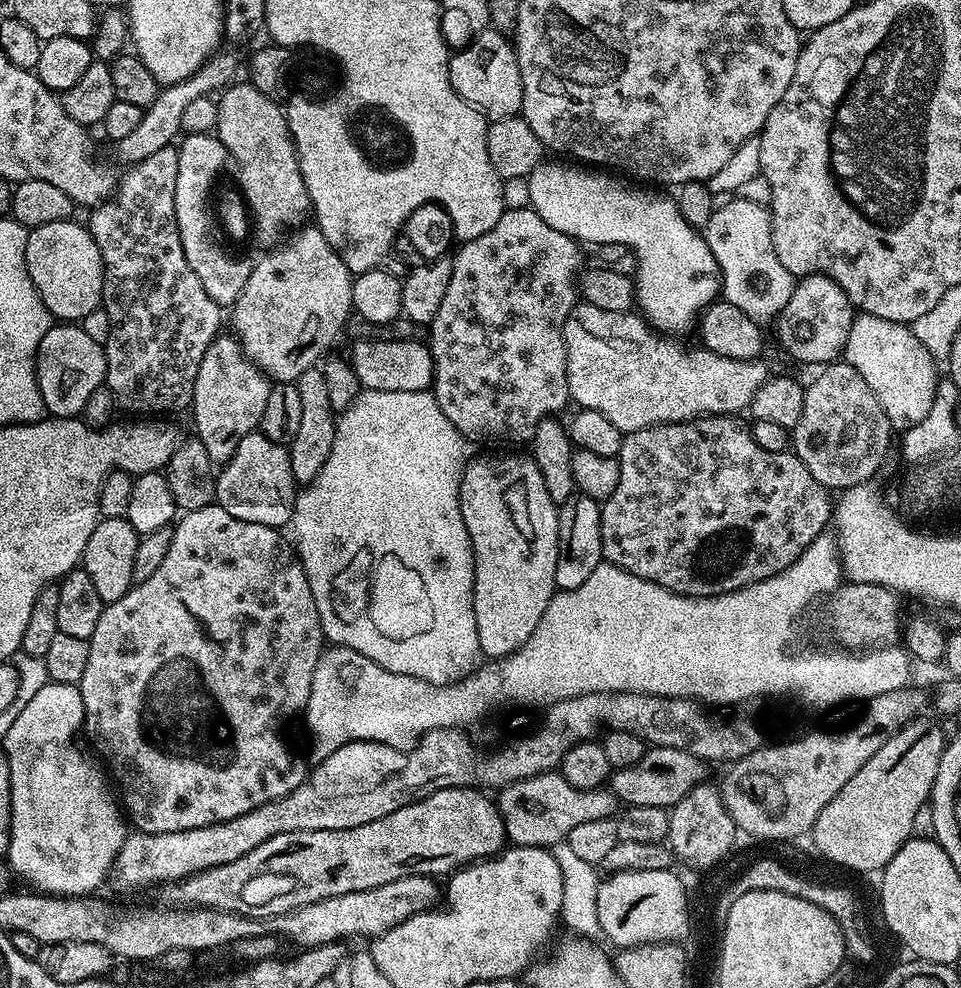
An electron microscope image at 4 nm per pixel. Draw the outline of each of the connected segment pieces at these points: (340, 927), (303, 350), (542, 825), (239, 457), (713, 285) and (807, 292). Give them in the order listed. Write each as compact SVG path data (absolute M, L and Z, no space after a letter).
M407 876L401 880L390 882L386 886L378 886L370 890L358 890L354 894L338 894L338 898L326 898L318 902L310 902L310 906L296 908L292 912L287 912L281 916L275 917L271 921L271 931L277 937L289 936L294 943L300 944L301 949L322 946L323 944L335 944L337 942L348 942L351 936L368 936L375 938L382 935L386 930L398 926L406 918L410 918L414 912L427 912L433 907L432 904L437 899L441 899L442 892L438 887L437 881L431 876Z
M315 226L298 229L288 241L285 239L276 244L263 255L260 261L252 264L252 273L250 278L246 278L246 286L242 286L242 294L238 294L235 304L231 305L231 331L239 340L245 356L265 376L276 382L294 382L303 372L321 363L322 357L329 351L327 348L339 338L348 316L353 315L354 276Z
M553 770L505 784L498 792L498 807L504 823L504 835L513 845L548 848L560 841L567 841L570 830L574 830L574 826L582 826L582 822L615 817L618 801L607 787L582 790L578 786L570 786L559 770Z
M257 430L238 441L232 457L219 469L215 503L220 504L226 514L242 518L242 522L258 522L280 530L292 519L297 491L289 449L278 442L270 442L270 438Z
M542 162L532 175L527 177L532 199L531 208L547 224L554 226L554 230L562 230L562 234L572 237L577 242L583 242L585 245L586 243L621 244L621 249L635 255L636 304L644 319L657 332L680 334L676 332L686 331L691 324L693 327L700 312L722 292L718 262L714 262L714 254L710 254L710 246L704 241L703 235L685 222L671 195L659 196L656 192L647 192L644 189L647 187L637 186L635 183L623 184L622 181L615 180L616 176L607 171L589 170L584 166L575 168L575 163L568 163L570 164Z
M805 276L783 304L784 309L778 312L780 344L794 359L804 364L827 366L843 353L854 319L854 309L833 280L825 276Z

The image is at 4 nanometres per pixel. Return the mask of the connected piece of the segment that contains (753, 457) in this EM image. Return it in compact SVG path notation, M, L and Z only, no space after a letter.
M739 415L700 416L697 420L684 420L681 424L655 424L637 432L627 433L620 447L620 473L618 487L608 500L603 501L600 509L602 522L602 554L607 563L618 566L630 574L643 580L654 582L663 588L669 588L679 596L721 596L724 592L736 592L740 588L750 586L754 582L762 582L762 578L770 578L786 566L793 564L804 553L806 546L814 542L814 538L825 535L827 526L834 516L834 500L829 489L806 470L806 466L796 457L795 451L775 452L762 450L758 442L754 442L751 427L740 421Z

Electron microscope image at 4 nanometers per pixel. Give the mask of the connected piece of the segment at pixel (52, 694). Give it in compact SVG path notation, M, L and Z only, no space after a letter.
M49 682L34 694L30 702L26 702L2 741L2 752L8 758L10 774L6 863L15 879L17 876L25 880L29 889L40 894L65 898L91 897L95 893L92 891L104 879L109 879L112 863L126 835L126 820L113 789L112 792L108 789L109 777L105 769L80 749L83 726L84 707L79 687Z

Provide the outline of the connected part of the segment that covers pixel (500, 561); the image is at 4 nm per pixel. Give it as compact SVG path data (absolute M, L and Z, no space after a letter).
M531 455L524 456L476 456L467 461L463 473L460 477L460 509L462 518L466 522L466 530L470 534L472 543L472 557L476 563L476 573L474 574L474 590L472 591L472 601L474 602L474 622L478 622L478 642L481 653L488 658L499 658L508 656L512 652L517 652L534 634L534 626L538 626L542 614L546 614L546 606L556 595L556 567L558 566L558 506L546 494L546 482L542 482L542 474L538 470L536 463L532 461Z

